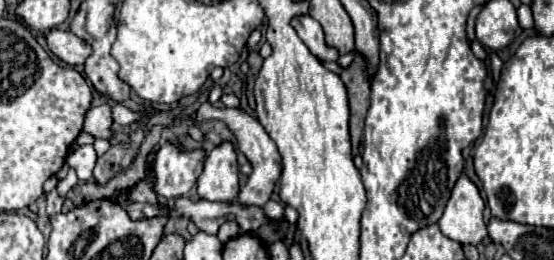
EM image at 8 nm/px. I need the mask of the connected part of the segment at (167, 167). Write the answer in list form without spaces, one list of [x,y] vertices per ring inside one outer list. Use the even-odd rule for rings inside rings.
[[[162,145],[154,163],[156,195],[164,199],[176,199],[186,195],[192,185],[196,185],[202,161],[204,151],[180,151],[176,145]]]

